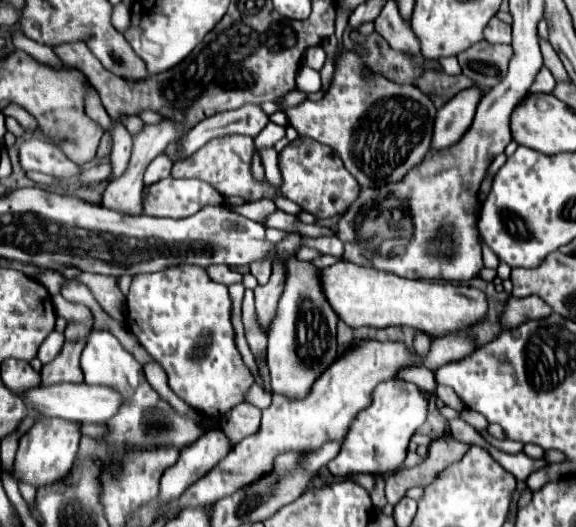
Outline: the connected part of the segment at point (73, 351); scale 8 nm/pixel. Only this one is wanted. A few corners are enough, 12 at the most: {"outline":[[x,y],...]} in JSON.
{"outline":[[87,338],[65,340],[41,370],[41,384],[83,382]]}

